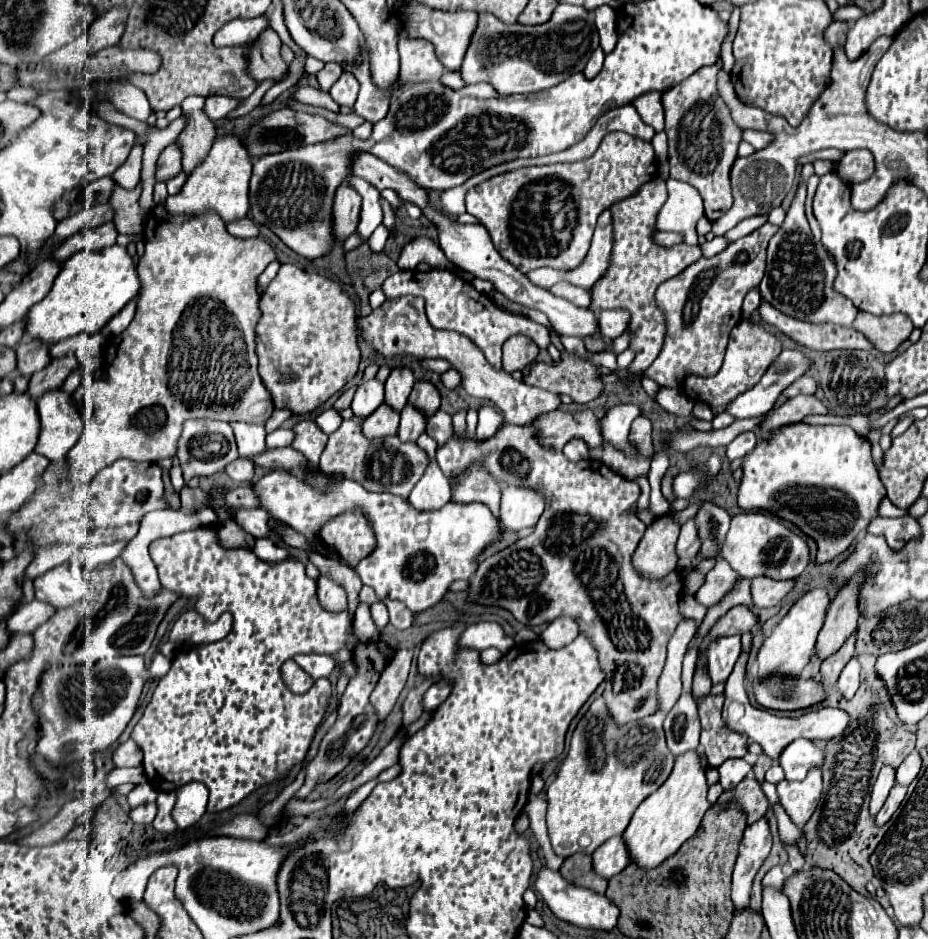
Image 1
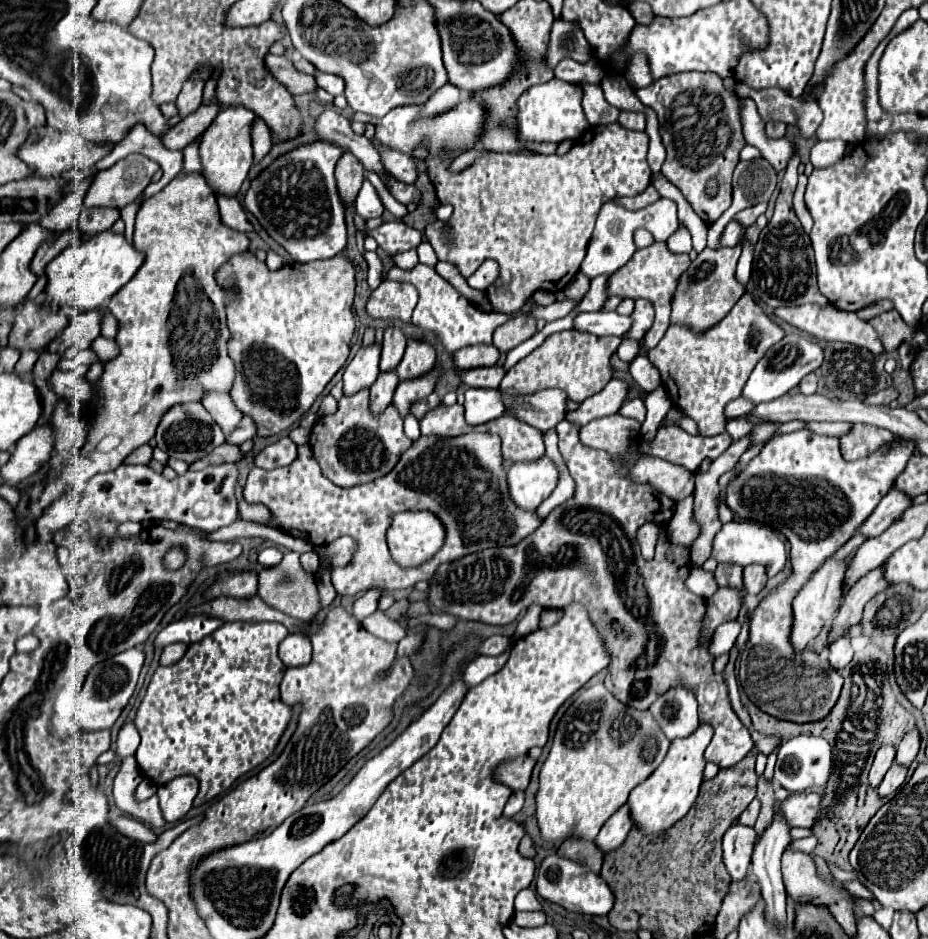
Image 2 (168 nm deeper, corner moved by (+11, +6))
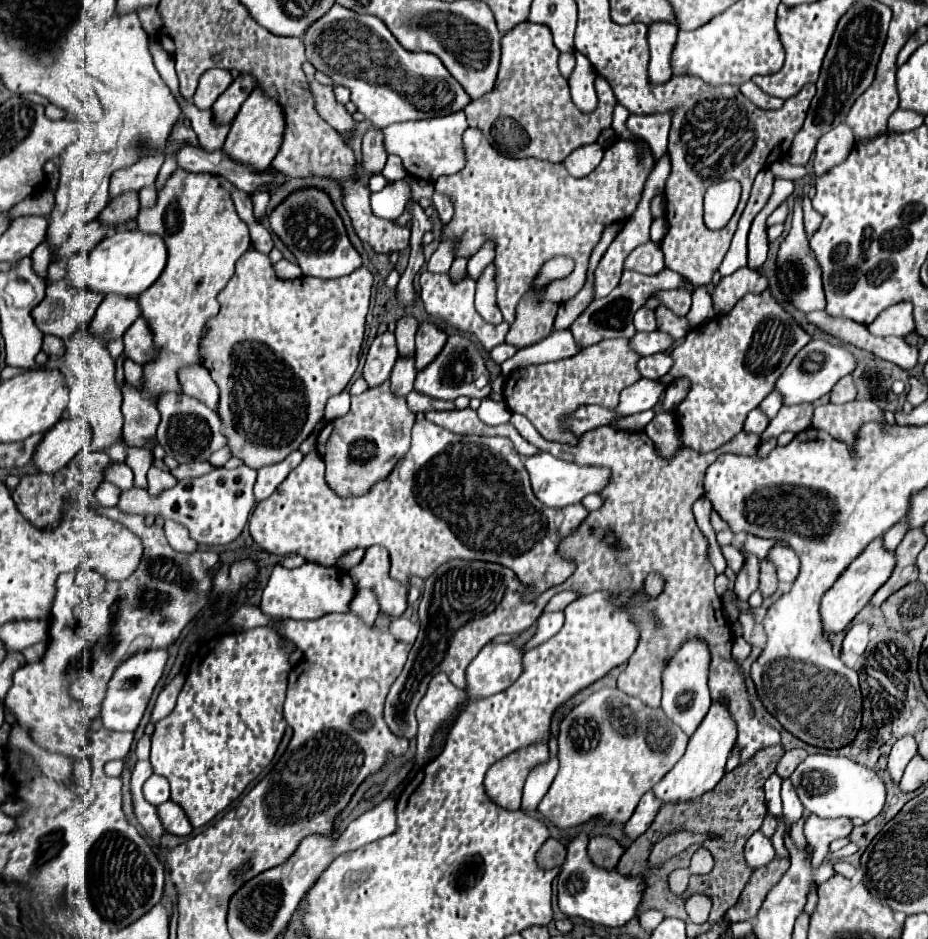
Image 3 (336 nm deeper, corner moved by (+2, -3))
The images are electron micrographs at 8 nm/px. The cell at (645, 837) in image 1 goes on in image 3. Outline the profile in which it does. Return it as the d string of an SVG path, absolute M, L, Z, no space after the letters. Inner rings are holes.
M712 703L702 725L690 737L684 757L668 771L666 777L662 777L662 781L654 785L652 791L656 799L660 799L662 803L688 803L696 797L702 797L706 791L714 789L724 775L724 765L728 753L734 747L734 737L736 737L736 729L734 729L734 721L730 721L730 713L726 713L726 705Z

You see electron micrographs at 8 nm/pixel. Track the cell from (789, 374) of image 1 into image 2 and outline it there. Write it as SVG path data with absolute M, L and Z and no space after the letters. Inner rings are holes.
M789 334L785 336L781 342L777 342L761 360L759 364L755 366L755 370L751 372L747 384L745 384L745 390L743 390L743 396L753 400L755 404L759 402L771 402L783 394L787 394L789 390L793 390L795 386L799 386L799 382L815 372L821 364L823 364L823 348L815 342L815 340L809 340L807 336L803 334Z

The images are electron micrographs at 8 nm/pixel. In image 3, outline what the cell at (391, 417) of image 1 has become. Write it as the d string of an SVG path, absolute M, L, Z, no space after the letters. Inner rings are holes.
M398 359L392 375L390 375L390 389L396 397L406 397L412 391L416 379L416 369L414 369L414 359Z

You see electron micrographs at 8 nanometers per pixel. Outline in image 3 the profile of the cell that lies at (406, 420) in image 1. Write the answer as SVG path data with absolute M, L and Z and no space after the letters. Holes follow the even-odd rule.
M452 335L448 339L448 343L444 345L444 349L440 351L440 355L436 357L436 361L432 365L428 365L422 373L416 375L416 381L414 381L414 391L426 395L426 397L434 397L434 399L450 399L454 401L456 397L460 395L466 395L466 397L486 397L490 393L490 387L484 387L484 389L478 389L476 387L476 379L480 375L486 373L486 367L484 367L484 359L482 359L482 351L480 347L462 337L462 335Z

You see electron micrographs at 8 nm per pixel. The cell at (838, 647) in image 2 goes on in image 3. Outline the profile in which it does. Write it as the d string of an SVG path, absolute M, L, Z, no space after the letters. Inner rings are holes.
M866 623L852 625L844 637L842 653L844 655L862 655L868 645L868 631L870 631L870 625L866 625Z

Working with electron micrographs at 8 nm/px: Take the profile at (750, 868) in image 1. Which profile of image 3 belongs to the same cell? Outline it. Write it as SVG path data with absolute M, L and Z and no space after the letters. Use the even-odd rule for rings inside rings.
M756 831L744 847L744 859L750 869L758 869L768 865L774 859L774 847L768 837L764 837L760 831Z

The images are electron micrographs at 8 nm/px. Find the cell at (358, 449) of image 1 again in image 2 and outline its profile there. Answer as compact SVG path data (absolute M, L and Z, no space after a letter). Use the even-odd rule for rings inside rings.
M369 388L339 400L337 412L321 416L311 430L309 444L321 466L321 474L341 488L373 482L393 470L401 454L411 446L403 432L403 418L395 404L389 404L381 414L369 410Z

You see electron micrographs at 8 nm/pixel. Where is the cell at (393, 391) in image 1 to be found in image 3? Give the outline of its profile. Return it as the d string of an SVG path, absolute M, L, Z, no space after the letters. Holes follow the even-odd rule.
M402 317L396 323L396 343L398 343L398 355L400 357L412 357L414 355L414 335L418 329L418 321L414 317Z

